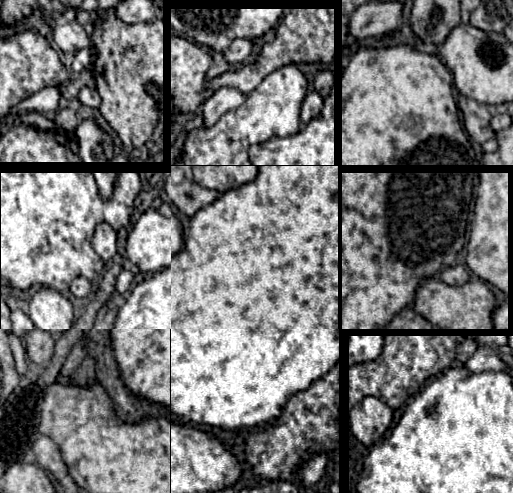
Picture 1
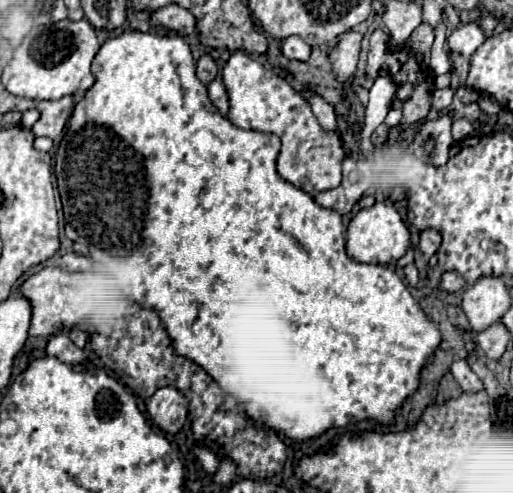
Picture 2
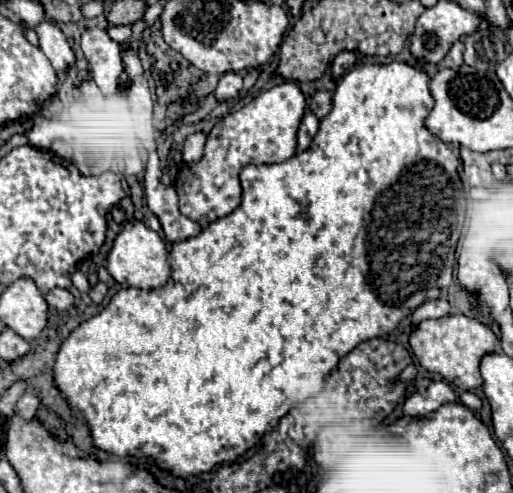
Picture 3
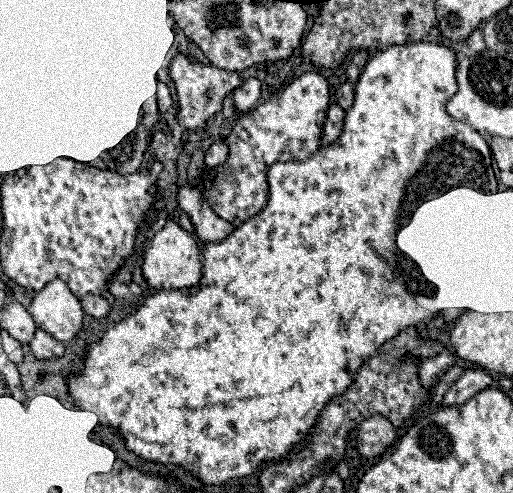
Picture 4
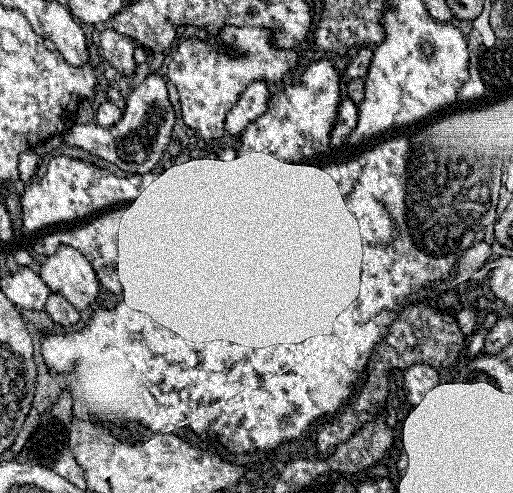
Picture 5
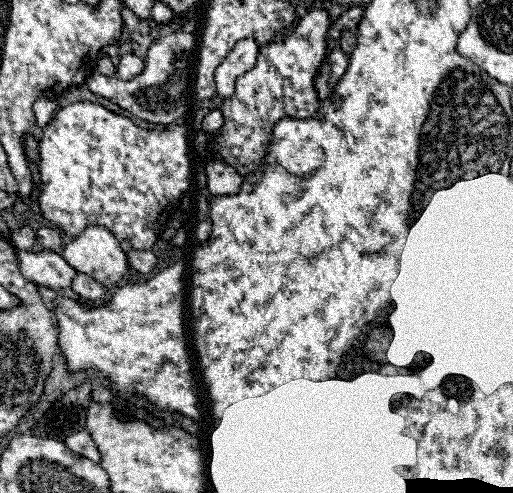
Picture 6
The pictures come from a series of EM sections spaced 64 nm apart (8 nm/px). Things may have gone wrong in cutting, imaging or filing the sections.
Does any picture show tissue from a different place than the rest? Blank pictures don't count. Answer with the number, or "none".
none

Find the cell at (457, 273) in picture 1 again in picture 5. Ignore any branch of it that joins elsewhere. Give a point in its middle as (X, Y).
(477, 257)

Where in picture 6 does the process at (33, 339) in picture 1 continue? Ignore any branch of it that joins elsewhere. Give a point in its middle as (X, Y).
(87, 288)

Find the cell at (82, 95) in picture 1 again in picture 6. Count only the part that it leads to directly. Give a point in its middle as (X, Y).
(131, 67)

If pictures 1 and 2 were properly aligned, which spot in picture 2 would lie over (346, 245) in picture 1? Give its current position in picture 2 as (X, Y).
(184, 234)

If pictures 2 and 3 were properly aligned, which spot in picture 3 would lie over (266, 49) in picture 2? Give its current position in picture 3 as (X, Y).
(260, 80)

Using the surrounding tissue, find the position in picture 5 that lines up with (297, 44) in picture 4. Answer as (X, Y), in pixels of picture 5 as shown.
(302, 37)

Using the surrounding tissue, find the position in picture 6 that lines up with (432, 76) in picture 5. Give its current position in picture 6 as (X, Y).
(428, 29)

